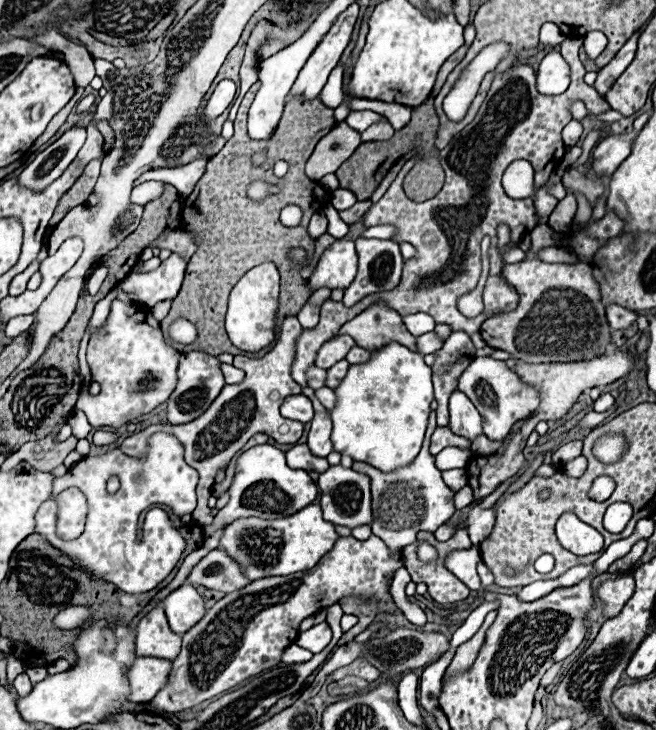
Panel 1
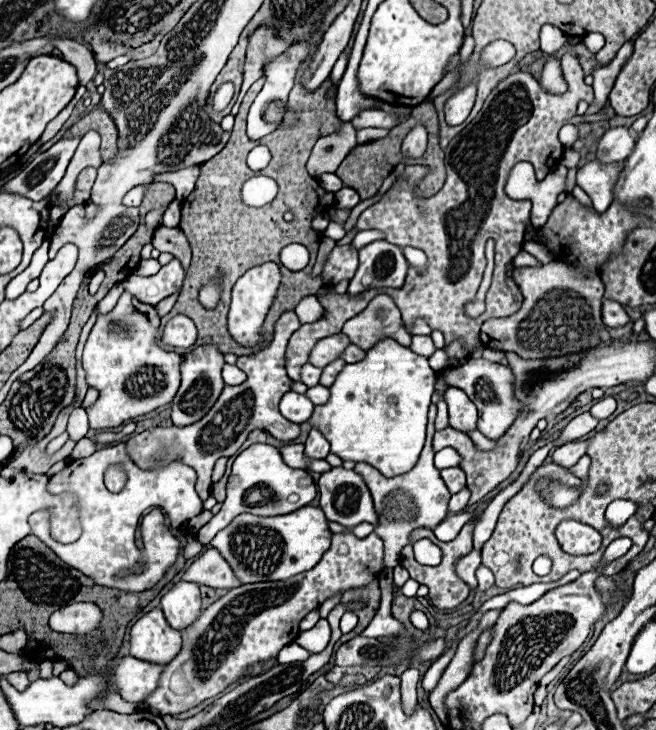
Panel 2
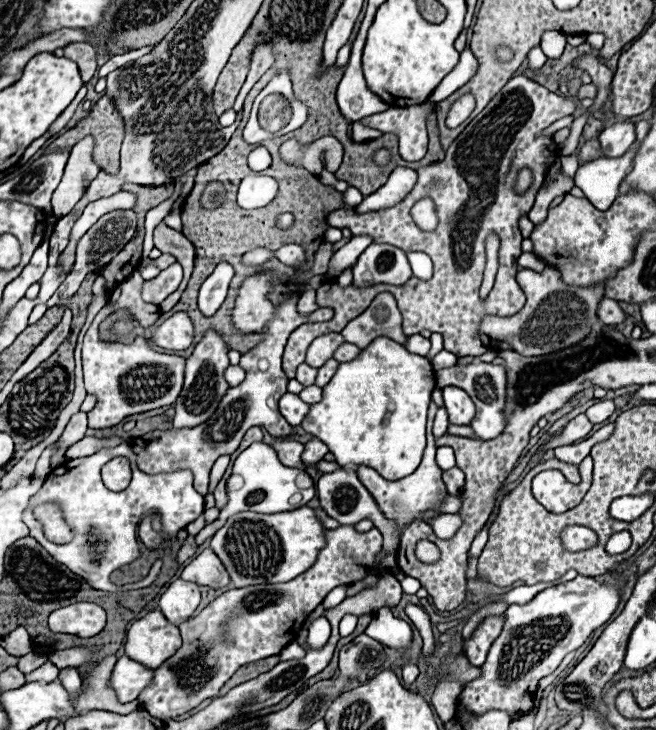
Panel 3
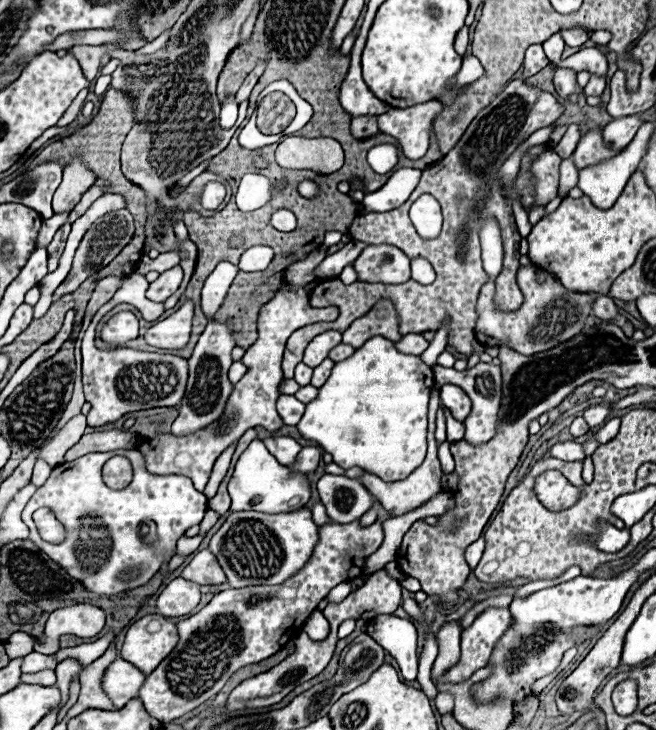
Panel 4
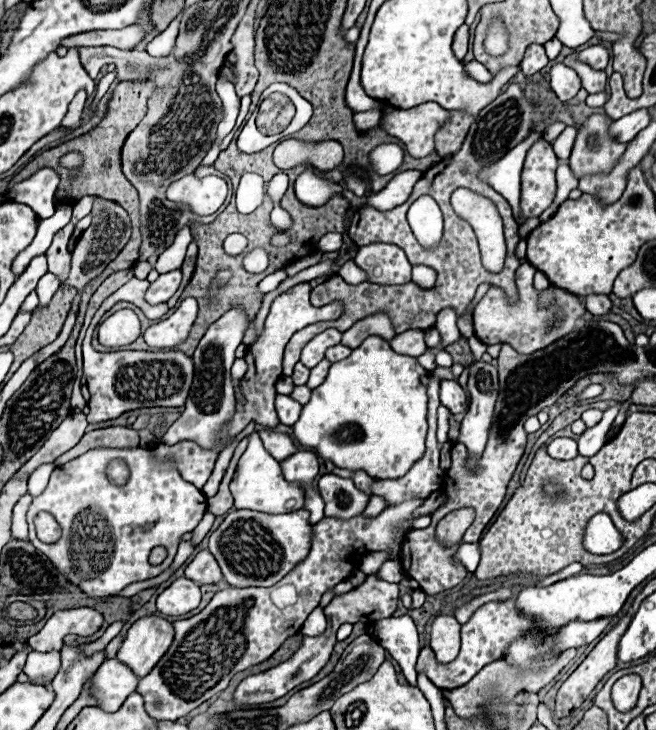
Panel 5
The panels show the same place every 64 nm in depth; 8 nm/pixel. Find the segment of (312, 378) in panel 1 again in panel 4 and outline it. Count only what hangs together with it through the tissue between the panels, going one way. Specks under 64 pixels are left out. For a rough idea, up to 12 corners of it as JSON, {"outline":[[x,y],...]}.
{"outline":[[306,364],[296,366],[294,380],[304,386],[310,384],[312,368]]}

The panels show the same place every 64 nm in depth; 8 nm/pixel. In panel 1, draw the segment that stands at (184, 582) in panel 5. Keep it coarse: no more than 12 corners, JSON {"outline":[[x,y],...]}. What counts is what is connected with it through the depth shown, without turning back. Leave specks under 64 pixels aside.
{"outline":[[192,584],[170,592],[162,606],[170,628],[184,634],[200,616],[204,600]]}

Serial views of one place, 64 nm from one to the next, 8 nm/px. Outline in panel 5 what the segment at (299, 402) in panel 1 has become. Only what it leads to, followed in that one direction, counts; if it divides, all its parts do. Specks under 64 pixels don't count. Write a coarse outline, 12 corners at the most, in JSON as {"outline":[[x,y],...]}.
{"outline":[[276,396],[276,412],[282,424],[292,426],[302,404],[290,396]]}

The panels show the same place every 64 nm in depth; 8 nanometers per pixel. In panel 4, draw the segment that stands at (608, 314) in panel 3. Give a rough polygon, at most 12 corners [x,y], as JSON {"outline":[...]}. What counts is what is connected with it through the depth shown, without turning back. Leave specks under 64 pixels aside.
{"outline":[[598,296],[592,312],[602,320],[612,320],[618,308],[610,296]]}

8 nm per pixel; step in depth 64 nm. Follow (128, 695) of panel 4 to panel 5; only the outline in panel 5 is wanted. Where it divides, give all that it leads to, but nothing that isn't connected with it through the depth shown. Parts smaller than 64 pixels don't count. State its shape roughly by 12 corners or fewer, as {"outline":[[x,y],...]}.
{"outline":[[116,658],[90,680],[96,708],[116,712],[138,676]]}

